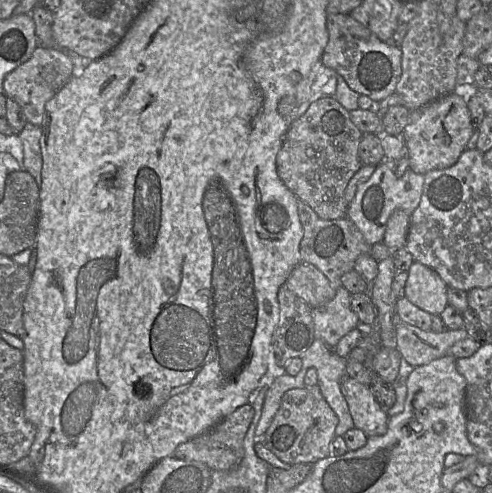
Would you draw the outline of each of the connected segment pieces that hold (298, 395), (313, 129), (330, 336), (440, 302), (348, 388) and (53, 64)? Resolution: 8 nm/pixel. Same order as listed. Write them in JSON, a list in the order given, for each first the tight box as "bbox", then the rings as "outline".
[{"bbox":[263,384,338,465],"outline":[[[318,384],[294,388],[286,391],[282,396],[281,405],[263,435],[263,444],[286,464],[313,465],[330,456],[330,445],[336,436],[337,424],[338,417],[325,400]]]},{"bbox":[276,95,362,217],"outline":[[[323,95],[291,123],[276,158],[280,179],[297,199],[306,202],[319,217],[347,217],[350,203],[345,199],[345,189],[362,166],[359,159],[362,135],[351,121],[350,112],[334,96]]]},{"bbox":[312,286,360,348],"outline":[[[343,286],[336,288],[335,296],[327,304],[312,308],[312,317],[316,339],[331,348],[360,323],[351,308],[351,293]]]},{"bbox":[405,261,448,315],"outline":[[[414,261],[408,271],[405,297],[431,315],[440,315],[448,305],[446,283],[428,266]]]},{"bbox":[341,376,390,437],"outline":[[[347,376],[341,381],[341,391],[353,418],[354,428],[362,430],[368,437],[387,432],[390,417],[368,385]]]},{"bbox":[3,45,72,128],"outline":[[[38,45],[26,62],[5,76],[3,94],[18,103],[27,122],[42,128],[46,103],[69,81],[72,70],[71,59],[61,49]]]}]

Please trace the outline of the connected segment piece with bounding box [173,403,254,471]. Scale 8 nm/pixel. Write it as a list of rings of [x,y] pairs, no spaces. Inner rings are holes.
[[[249,403],[237,408],[215,426],[201,435],[180,444],[173,456],[181,460],[204,463],[211,470],[231,470],[236,468],[244,457],[244,438],[254,416],[254,408]]]

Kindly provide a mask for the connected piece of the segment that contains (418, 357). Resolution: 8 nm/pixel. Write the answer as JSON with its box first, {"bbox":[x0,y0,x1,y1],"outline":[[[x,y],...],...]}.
{"bbox":[396,320,469,367],"outline":[[[398,320],[396,325],[397,349],[403,359],[411,366],[418,367],[448,355],[448,350],[458,341],[469,337],[464,328],[457,330],[448,329],[444,332],[424,331],[416,326]]]}

